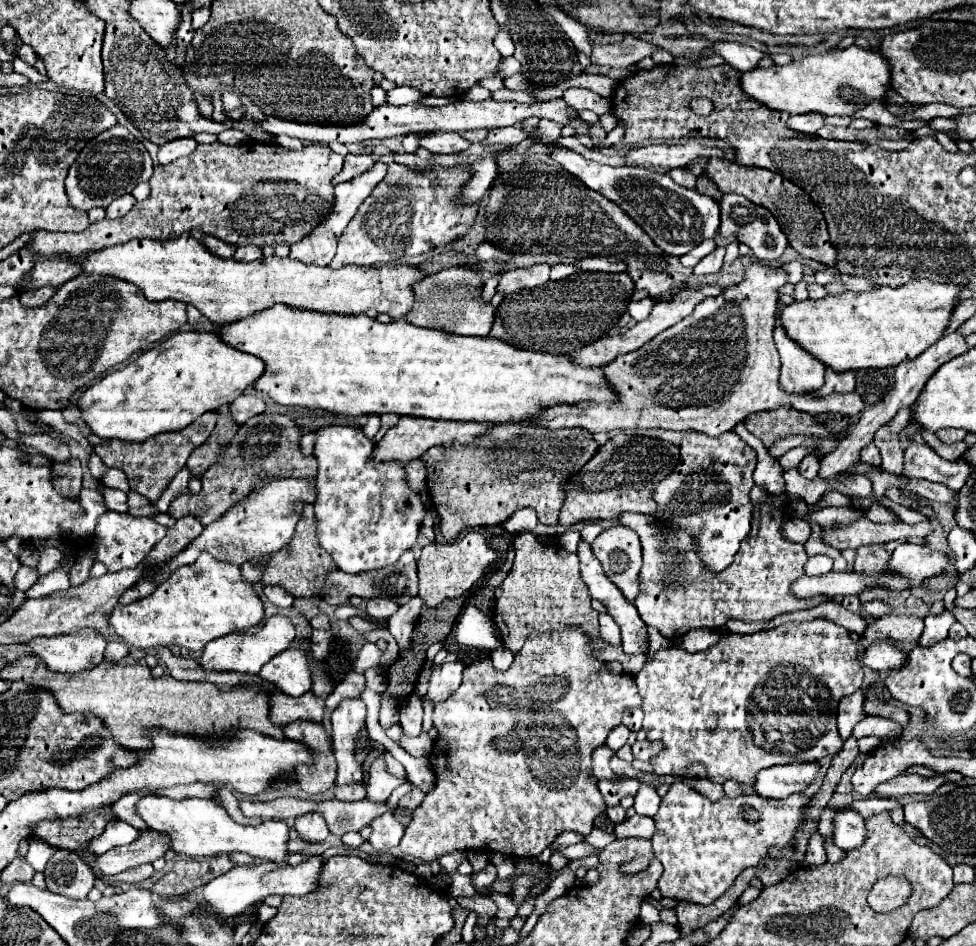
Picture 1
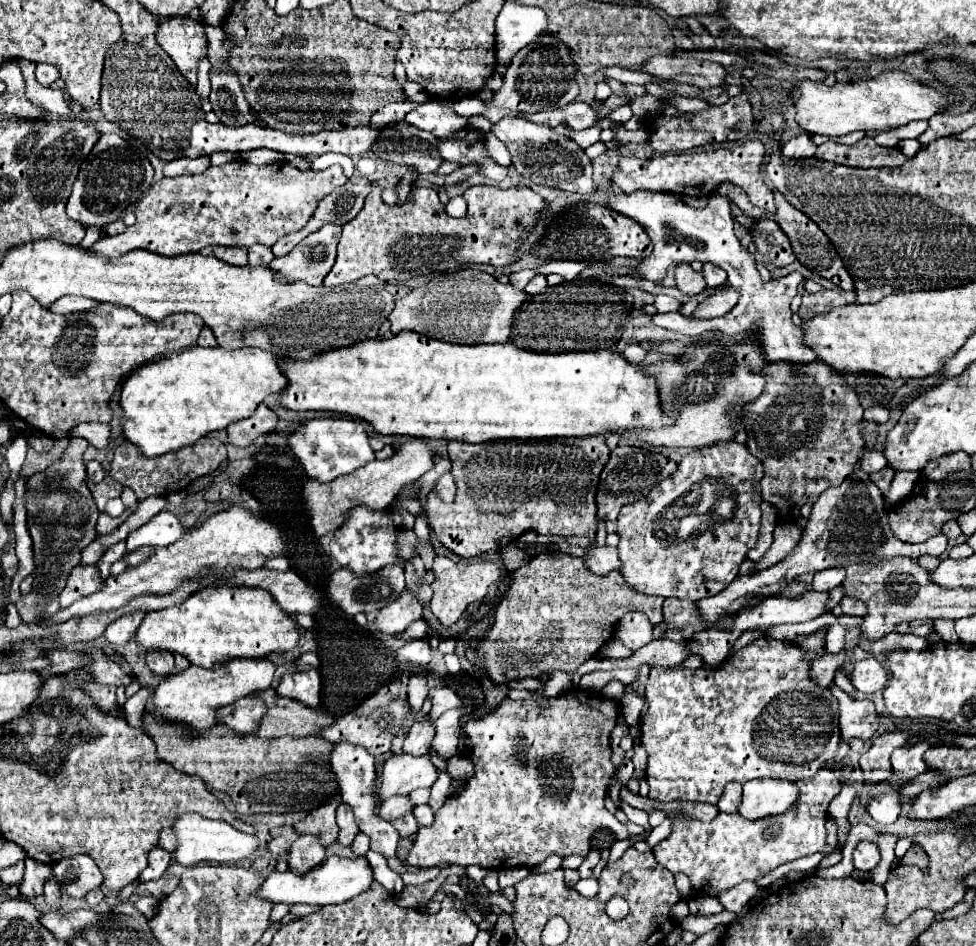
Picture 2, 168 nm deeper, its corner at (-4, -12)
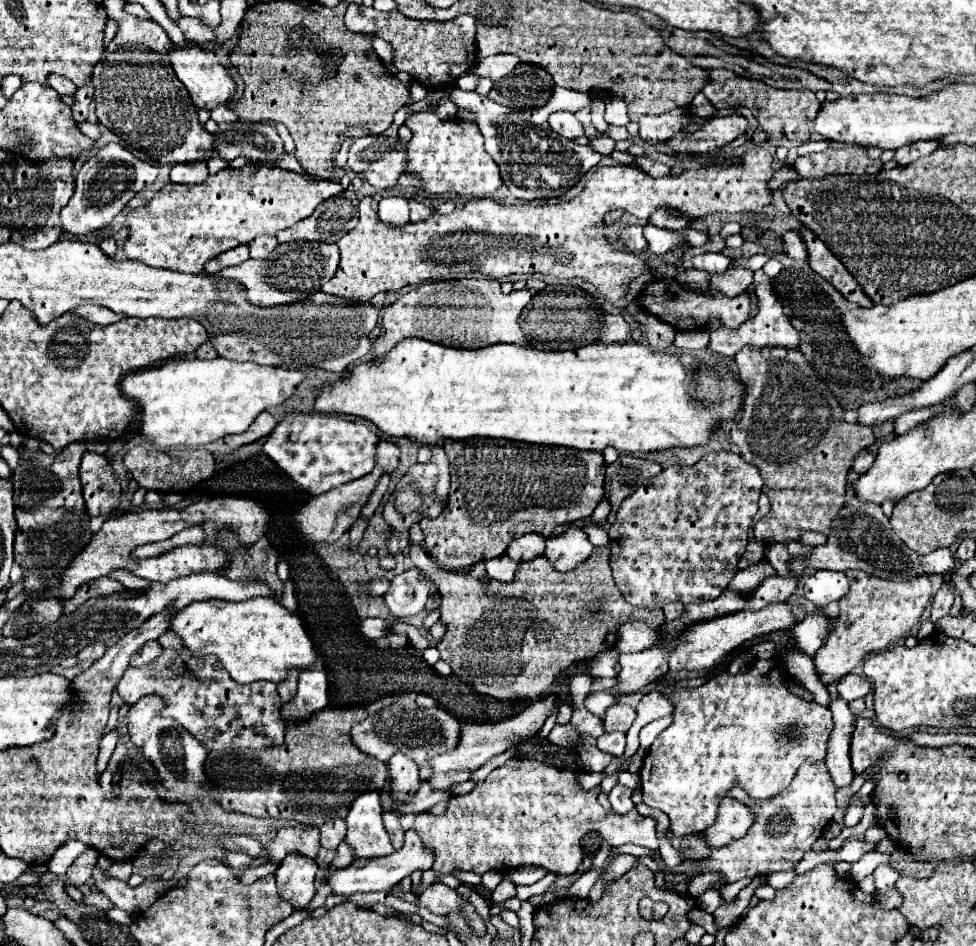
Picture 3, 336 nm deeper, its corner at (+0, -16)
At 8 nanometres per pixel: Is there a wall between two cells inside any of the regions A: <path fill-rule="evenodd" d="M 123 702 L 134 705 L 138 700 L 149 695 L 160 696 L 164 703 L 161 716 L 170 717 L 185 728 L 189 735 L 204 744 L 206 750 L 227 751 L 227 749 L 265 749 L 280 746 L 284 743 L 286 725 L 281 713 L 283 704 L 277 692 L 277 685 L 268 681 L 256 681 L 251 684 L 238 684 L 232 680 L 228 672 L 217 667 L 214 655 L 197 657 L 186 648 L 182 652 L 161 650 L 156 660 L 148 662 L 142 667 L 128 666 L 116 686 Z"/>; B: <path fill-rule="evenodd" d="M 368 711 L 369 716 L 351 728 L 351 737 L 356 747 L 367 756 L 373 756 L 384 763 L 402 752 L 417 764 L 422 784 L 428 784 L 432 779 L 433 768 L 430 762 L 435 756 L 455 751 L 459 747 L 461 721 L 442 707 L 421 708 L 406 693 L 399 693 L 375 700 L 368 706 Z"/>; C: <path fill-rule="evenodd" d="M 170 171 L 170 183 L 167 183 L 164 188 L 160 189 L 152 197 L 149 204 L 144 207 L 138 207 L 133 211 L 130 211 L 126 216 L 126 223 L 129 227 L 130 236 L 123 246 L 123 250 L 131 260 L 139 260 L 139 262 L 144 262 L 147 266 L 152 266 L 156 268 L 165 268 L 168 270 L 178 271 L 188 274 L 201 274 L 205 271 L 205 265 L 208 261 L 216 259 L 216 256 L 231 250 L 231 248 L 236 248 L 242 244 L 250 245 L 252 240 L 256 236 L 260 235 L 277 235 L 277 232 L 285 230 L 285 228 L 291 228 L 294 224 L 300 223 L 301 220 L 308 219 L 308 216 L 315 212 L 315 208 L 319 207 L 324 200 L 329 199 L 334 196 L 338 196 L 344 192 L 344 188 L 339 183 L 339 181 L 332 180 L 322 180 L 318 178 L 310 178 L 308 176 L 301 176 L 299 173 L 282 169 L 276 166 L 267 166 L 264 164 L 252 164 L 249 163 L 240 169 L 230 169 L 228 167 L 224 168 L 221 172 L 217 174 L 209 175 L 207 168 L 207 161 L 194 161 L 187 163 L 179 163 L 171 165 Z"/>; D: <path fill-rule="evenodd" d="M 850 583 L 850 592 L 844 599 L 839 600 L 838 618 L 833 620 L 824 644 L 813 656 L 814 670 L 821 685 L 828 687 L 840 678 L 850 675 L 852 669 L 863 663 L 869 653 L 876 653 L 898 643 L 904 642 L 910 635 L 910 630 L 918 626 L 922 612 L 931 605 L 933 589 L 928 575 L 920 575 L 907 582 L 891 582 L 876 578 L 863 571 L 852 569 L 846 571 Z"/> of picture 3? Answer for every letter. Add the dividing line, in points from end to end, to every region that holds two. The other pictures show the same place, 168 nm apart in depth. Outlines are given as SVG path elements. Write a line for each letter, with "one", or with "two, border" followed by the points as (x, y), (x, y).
A: one
B: one
C: two, border (208, 174), (201, 183), (188, 184), (170, 181)
D: one

